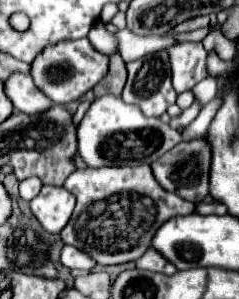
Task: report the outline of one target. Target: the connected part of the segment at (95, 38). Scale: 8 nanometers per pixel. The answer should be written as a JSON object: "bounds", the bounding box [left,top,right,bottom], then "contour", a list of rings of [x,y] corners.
{"bounds":[87,22,117,56],"contour":[[[97,22],[97,24],[91,28],[91,32],[89,32],[87,38],[89,38],[89,42],[91,42],[99,52],[103,52],[103,54],[107,54],[107,56],[113,54],[115,48],[117,48],[115,36],[105,30],[105,24],[103,24],[103,22]]]}

